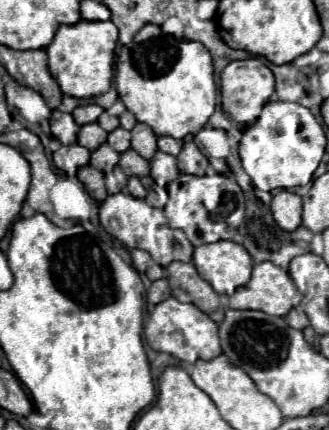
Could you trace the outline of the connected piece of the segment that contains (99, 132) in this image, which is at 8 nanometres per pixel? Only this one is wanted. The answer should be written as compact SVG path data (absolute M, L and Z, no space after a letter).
M96 122L84 124L78 132L78 144L88 150L96 150L100 144L106 142L106 138L108 138L108 132L104 132Z

